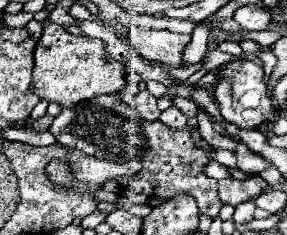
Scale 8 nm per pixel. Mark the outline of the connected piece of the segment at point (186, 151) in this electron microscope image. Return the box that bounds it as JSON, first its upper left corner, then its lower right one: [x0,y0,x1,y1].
[50,94,224,218]

